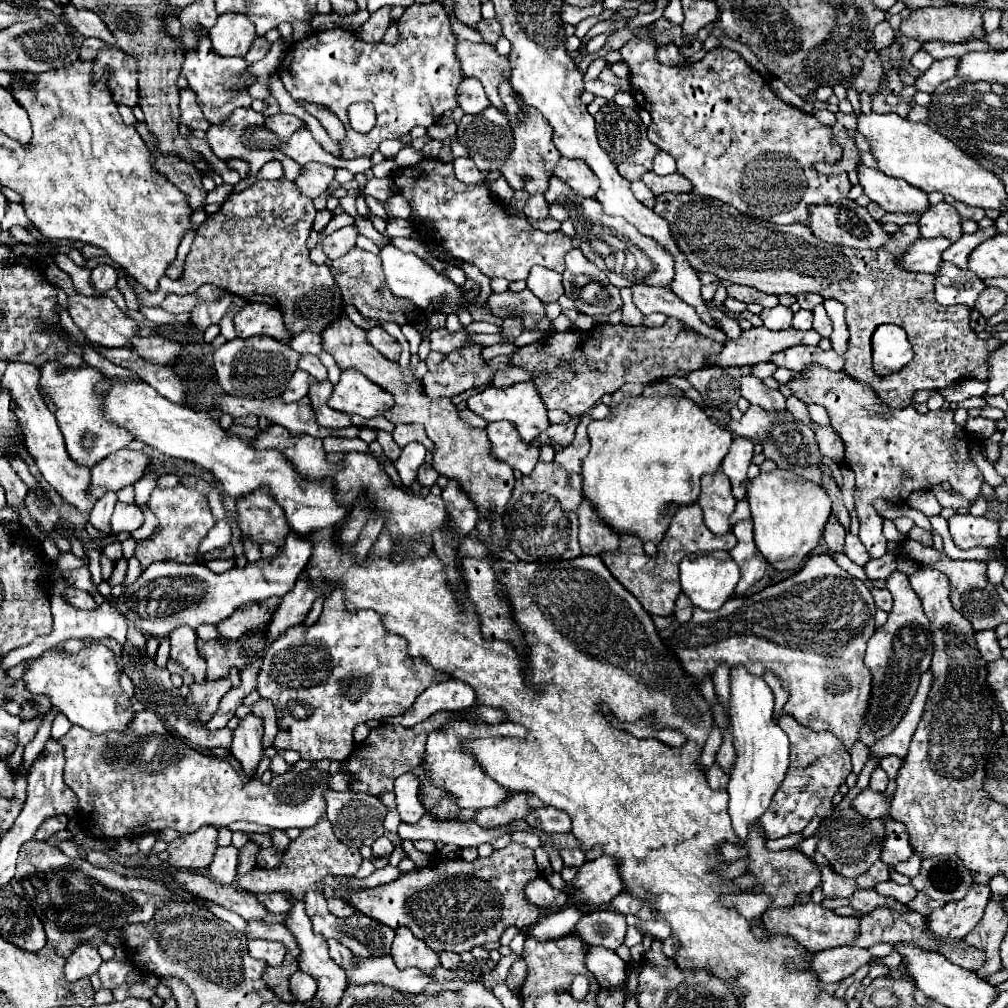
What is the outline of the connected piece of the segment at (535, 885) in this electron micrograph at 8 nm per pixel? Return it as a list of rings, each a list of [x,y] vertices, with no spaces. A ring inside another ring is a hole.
[[[535,877],[533,881],[529,881],[529,885],[525,887],[525,895],[531,903],[547,909],[559,909],[569,901],[569,897],[563,891],[551,887],[549,881],[543,877]]]

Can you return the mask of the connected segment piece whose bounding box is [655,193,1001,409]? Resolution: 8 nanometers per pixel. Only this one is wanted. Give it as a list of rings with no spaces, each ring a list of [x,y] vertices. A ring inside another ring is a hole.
[[[663,193],[657,197],[655,213],[667,219],[671,237],[679,245],[681,253],[685,253],[689,265],[699,273],[713,273],[721,281],[731,281],[737,285],[755,287],[763,293],[771,295],[797,295],[797,293],[819,293],[825,299],[837,299],[847,307],[847,329],[849,329],[849,341],[847,351],[843,353],[845,359],[845,371],[851,373],[861,383],[873,385],[877,395],[891,407],[907,407],[911,405],[911,399],[921,389],[943,389],[947,385],[953,385],[961,379],[979,379],[987,381],[987,357],[1001,345],[999,339],[979,339],[973,329],[969,329],[971,309],[967,305],[955,305],[955,307],[943,307],[937,305],[933,297],[933,281],[935,275],[925,273],[909,273],[901,269],[897,263],[897,257],[919,239],[917,225],[907,223],[903,225],[885,245],[879,249],[855,249],[845,245],[833,245],[825,243],[817,237],[813,237],[811,229],[801,223],[791,225],[773,225],[767,221],[753,219],[735,207],[721,203],[711,197],[701,197],[697,193]],[[881,323],[893,323],[907,331],[909,343],[915,351],[915,357],[909,365],[905,365],[899,373],[891,373],[889,377],[875,377],[871,369],[871,335]]]

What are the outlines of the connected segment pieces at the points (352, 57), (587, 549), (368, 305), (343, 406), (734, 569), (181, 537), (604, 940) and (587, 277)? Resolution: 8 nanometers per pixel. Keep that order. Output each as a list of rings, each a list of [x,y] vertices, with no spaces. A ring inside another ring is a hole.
[[[437,1],[429,5],[411,5],[405,11],[403,19],[399,21],[399,31],[401,31],[401,45],[397,47],[387,45],[387,43],[379,43],[379,45],[363,43],[355,37],[355,33],[341,29],[341,27],[317,31],[309,35],[307,39],[295,41],[279,67],[279,77],[293,99],[305,99],[309,103],[317,103],[329,109],[333,115],[337,115],[343,121],[347,129],[347,137],[341,141],[343,159],[357,159],[361,155],[373,155],[373,151],[377,151],[383,139],[399,139],[401,135],[407,135],[413,127],[419,127],[419,125],[431,127],[443,117],[445,111],[459,107],[457,83],[461,81],[463,73],[459,69],[459,61],[455,55],[457,37],[451,31],[451,23],[449,23],[449,17],[445,15],[443,5]],[[355,101],[369,101],[375,107],[377,125],[367,135],[353,131],[349,125],[347,107]]]
[[[583,501],[579,507],[579,543],[583,555],[601,555],[619,549],[619,535],[601,525],[589,501]]]
[[[355,247],[345,257],[339,257],[339,259],[333,261],[331,273],[335,277],[335,283],[341,289],[343,301],[355,305],[357,311],[363,317],[383,319],[383,321],[395,321],[401,327],[407,325],[407,323],[419,323],[421,321],[423,311],[419,311],[409,299],[393,295],[389,291],[389,287],[385,285],[385,275],[383,275],[383,267],[381,267],[379,255],[373,255],[373,253],[367,253],[367,251],[359,249],[359,247]]]
[[[351,369],[341,373],[341,381],[335,385],[329,399],[331,409],[347,415],[361,415],[367,419],[383,415],[393,405],[395,401],[391,393]]]
[[[727,551],[695,553],[695,555],[687,555],[681,561],[683,593],[687,593],[687,597],[693,601],[695,607],[701,607],[705,611],[719,609],[723,605],[723,601],[727,601],[733,595],[737,581],[739,581],[739,567]]]
[[[177,485],[173,489],[161,489],[155,487],[149,501],[149,509],[159,519],[159,531],[149,539],[149,549],[135,549],[135,557],[141,561],[143,569],[147,569],[155,561],[177,561],[177,563],[193,563],[199,543],[207,537],[209,529],[215,527],[215,517],[211,515],[207,499],[183,485]]]
[[[609,909],[587,913],[575,929],[575,933],[579,933],[587,945],[603,945],[607,949],[617,949],[623,945],[625,931],[625,915]]]
[[[571,249],[565,255],[563,287],[565,295],[575,301],[577,311],[585,315],[609,315],[623,307],[619,289],[611,285],[579,249]]]

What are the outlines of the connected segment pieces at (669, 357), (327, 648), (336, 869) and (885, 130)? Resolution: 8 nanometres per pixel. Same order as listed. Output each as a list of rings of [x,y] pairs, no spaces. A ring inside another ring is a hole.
[[[667,319],[665,325],[661,327],[625,327],[625,325],[597,325],[597,329],[601,331],[601,339],[597,339],[593,333],[587,331],[565,331],[565,333],[557,333],[553,331],[551,335],[547,335],[545,339],[519,347],[511,357],[513,357],[513,365],[527,369],[531,373],[547,373],[547,377],[541,381],[537,377],[535,383],[539,387],[539,393],[547,405],[547,409],[561,409],[569,415],[577,415],[581,417],[583,413],[587,413],[605,393],[615,393],[619,387],[623,387],[625,383],[653,383],[657,379],[669,377],[669,375],[677,375],[677,377],[685,377],[687,373],[701,369],[703,367],[703,359],[719,353],[721,351],[721,343],[693,331],[691,327],[683,325],[677,319]]]
[[[335,589],[335,593],[331,593],[325,601],[323,601],[323,613],[317,619],[315,625],[305,627],[305,625],[297,625],[297,629],[289,629],[289,633],[285,633],[285,637],[279,637],[271,647],[269,647],[269,657],[265,657],[265,665],[261,665],[261,673],[259,673],[259,685],[257,691],[263,699],[269,699],[275,705],[277,711],[277,725],[279,725],[279,733],[273,741],[273,747],[279,749],[293,749],[299,751],[303,759],[309,761],[319,761],[319,759],[331,759],[331,761],[345,761],[349,759],[349,755],[353,753],[355,745],[353,745],[353,727],[359,723],[365,723],[369,719],[383,719],[383,717],[395,717],[395,715],[403,715],[419,697],[421,691],[425,691],[431,683],[441,683],[441,681],[449,681],[451,675],[449,673],[441,673],[439,669],[433,669],[423,657],[411,657],[407,651],[407,641],[391,631],[387,631],[383,627],[383,617],[377,611],[369,611],[369,609],[357,609],[357,611],[349,611],[343,603],[343,593],[341,589]]]
[[[319,821],[315,827],[303,829],[301,835],[291,841],[289,849],[283,853],[283,863],[277,869],[265,871],[255,867],[251,873],[247,873],[241,879],[241,887],[249,889],[249,891],[257,891],[257,893],[269,893],[269,891],[281,891],[281,889],[291,889],[291,893],[297,899],[305,897],[305,891],[309,885],[325,879],[327,875],[355,875],[361,867],[361,853],[357,847],[349,847],[345,843],[341,843],[329,821]]]
[[[871,111],[869,115],[861,113],[857,117],[857,131],[867,139],[869,143],[869,149],[877,161],[877,167],[885,173],[885,175],[891,175],[891,177],[901,177],[905,179],[909,185],[925,191],[925,193],[931,193],[931,191],[939,191],[943,195],[951,195],[955,201],[961,201],[965,205],[971,205],[971,207],[981,207],[981,209],[1005,209],[1003,203],[1007,201],[1007,193],[1005,193],[1005,187],[1003,183],[999,181],[999,177],[995,177],[993,173],[989,173],[987,169],[983,169],[975,159],[971,159],[969,155],[965,155],[961,151],[961,147],[957,147],[953,141],[949,141],[947,137],[943,137],[941,133],[933,131],[929,125],[925,123],[911,123],[903,117],[899,117],[897,113],[875,113]]]

